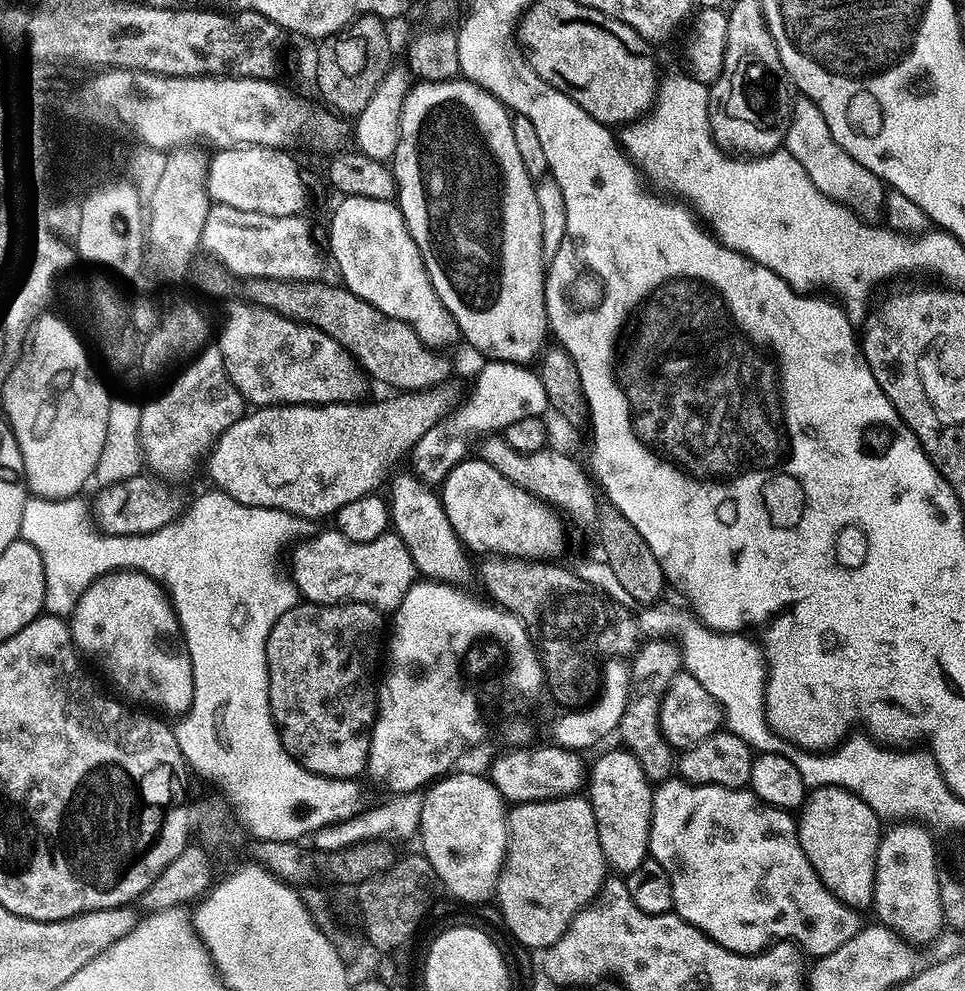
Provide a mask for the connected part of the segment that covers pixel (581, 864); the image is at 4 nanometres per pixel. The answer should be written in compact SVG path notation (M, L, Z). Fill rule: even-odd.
M577 794L575 796L559 796L553 800L539 800L538 802L526 802L525 804L512 804L506 812L508 818L508 849L504 855L504 865L500 871L500 877L496 883L495 903L500 903L500 916L503 927L506 929L507 935L513 941L516 940L520 944L525 944L528 948L537 948L543 950L549 948L554 942L558 942L558 938L562 938L562 934L570 926L570 922L587 904L592 903L592 899L600 893L600 889L604 887L606 877L609 875L610 869L606 858L602 854L602 842L598 842L598 826L594 822L594 810L592 803L588 801L587 795Z

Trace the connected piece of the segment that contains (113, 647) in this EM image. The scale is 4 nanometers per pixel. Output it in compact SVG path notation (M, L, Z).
M127 570L101 577L80 596L80 601L70 616L70 627L77 648L85 657L93 656L108 671L109 678L129 696L129 701L137 700L140 703L137 705L161 713L183 714L188 711L194 698L190 654L184 645L184 636L180 633L180 623L172 602L157 580L152 580L141 572Z

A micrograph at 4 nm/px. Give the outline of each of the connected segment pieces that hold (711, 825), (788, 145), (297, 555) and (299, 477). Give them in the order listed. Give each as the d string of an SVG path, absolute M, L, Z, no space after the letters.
M669 778L659 781L652 793L652 821L650 822L648 850L651 859L658 861L662 870L666 870L666 874L670 874L670 886L674 894L672 906L675 915L681 916L683 920L690 922L690 926L702 930L711 940L718 942L718 946L731 952L751 956L757 952L765 951L777 942L791 942L807 955L809 952L812 958L819 958L826 954L834 954L834 950L838 950L838 946L846 946L846 942L850 942L850 938L854 938L854 934L858 934L862 927L861 913L839 900L824 885L822 878L818 878L814 866L810 866L810 858L806 858L796 833L796 820L793 813L770 806L766 801L757 798L747 787L723 788L713 784L692 784L683 778Z
M797 95L794 102L794 110L790 118L790 126L786 130L786 138L783 147L798 162L802 162L802 170L810 174L810 182L822 194L831 196L833 200L848 202L853 196L860 203L859 213L868 222L876 222L881 219L885 204L886 185L879 180L862 162L854 162L838 142L834 142L834 134L830 134L830 126L826 126L826 118L822 118L822 110L810 102L810 98Z
M335 530L319 532L301 539L292 552L290 580L297 593L309 604L368 604L380 609L381 613L395 613L402 598L406 598L406 590L410 590L410 586L418 580L416 563L410 558L410 550L406 550L402 538L389 530L374 538L374 542L359 544L350 542L350 538Z
M437 386L428 388L425 392L397 391L395 394L392 394L389 400L380 400L377 404L341 402L339 404L271 404L269 408L253 407L241 420L234 422L234 426L226 429L216 439L216 443L212 445L206 456L206 461L208 460L208 476L216 483L213 485L219 491L225 492L230 498L234 498L246 506L277 508L283 512L290 513L291 516L302 516L305 518L317 518L316 516L335 517L336 512L342 510L342 506L346 506L346 502L354 502L357 498L373 495L379 489L376 487L380 483L383 485L389 479L390 471L388 472L388 470L393 466L394 462L403 455L405 457L408 453L411 453L412 449L416 447L416 443L422 438L422 434L426 434L426 430L430 430L430 426L434 426L452 410L457 403L458 395L456 396L454 389L448 387Z

